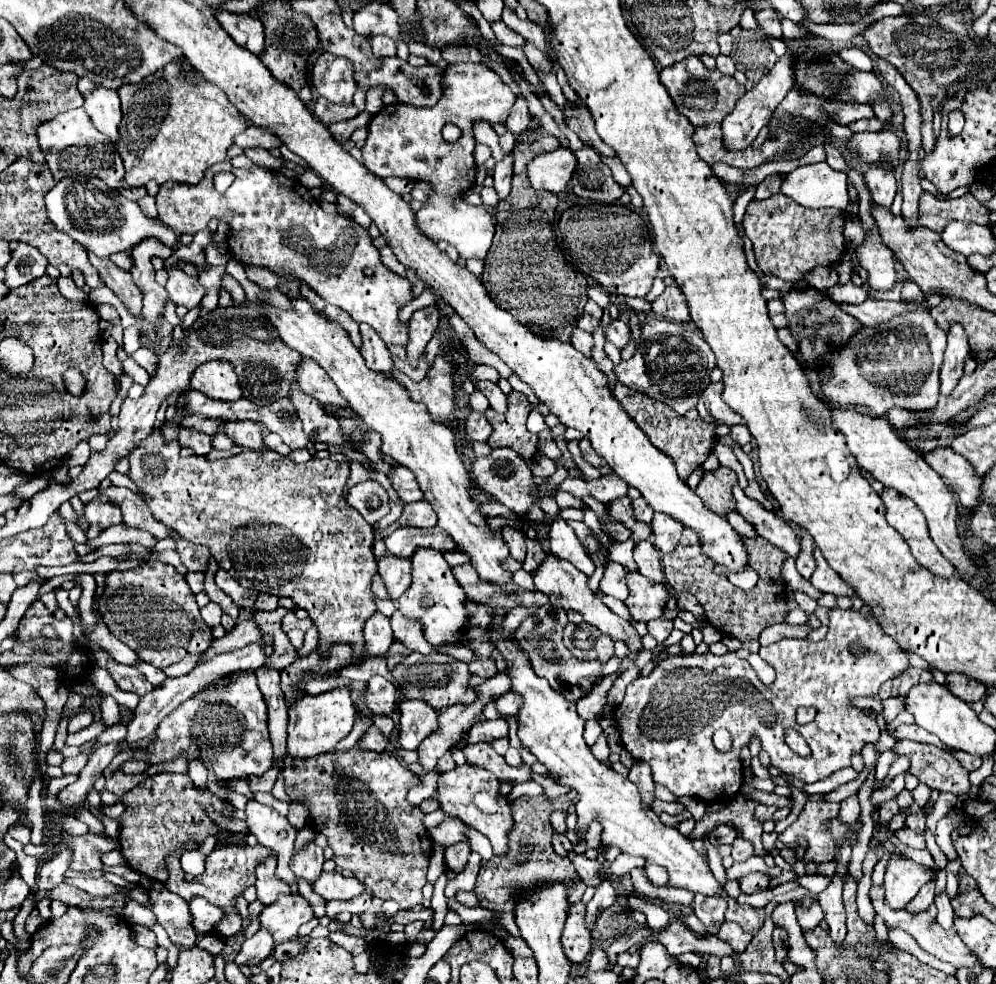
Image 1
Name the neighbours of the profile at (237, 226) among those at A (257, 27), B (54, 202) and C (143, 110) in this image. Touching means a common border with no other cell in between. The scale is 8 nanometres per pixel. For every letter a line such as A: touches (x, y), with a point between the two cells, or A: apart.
A: apart
B: touches (167, 226)
C: touches (192, 183)

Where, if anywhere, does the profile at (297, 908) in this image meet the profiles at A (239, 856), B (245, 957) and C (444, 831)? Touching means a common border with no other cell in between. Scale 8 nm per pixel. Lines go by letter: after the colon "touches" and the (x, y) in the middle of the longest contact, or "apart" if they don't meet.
A: apart
B: touches (269, 933)
C: apart

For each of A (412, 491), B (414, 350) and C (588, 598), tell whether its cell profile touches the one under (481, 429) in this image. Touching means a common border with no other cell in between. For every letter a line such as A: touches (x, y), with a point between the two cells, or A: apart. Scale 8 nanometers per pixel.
A: apart
B: apart
C: apart

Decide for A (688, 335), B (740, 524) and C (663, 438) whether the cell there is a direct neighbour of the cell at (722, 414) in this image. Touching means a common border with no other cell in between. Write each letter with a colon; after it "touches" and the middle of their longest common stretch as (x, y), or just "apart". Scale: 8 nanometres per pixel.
A: touches (701, 394)
B: apart
C: touches (704, 419)

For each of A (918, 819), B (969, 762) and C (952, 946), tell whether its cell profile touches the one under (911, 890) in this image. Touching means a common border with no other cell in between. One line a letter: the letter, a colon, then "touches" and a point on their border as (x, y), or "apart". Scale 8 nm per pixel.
A: apart
B: apart
C: touches (888, 903)

